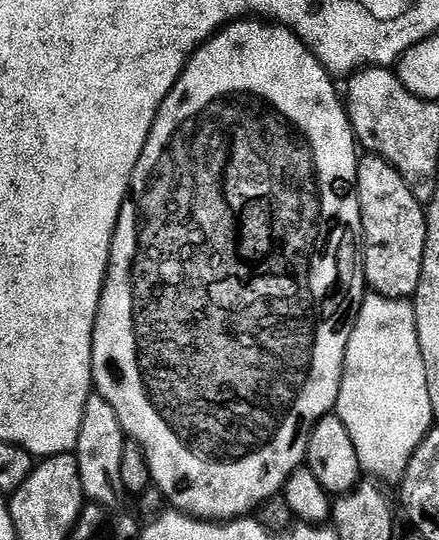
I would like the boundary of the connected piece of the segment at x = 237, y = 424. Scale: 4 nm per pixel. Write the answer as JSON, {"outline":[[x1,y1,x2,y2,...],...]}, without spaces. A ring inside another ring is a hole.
{"outline":[[243,18,227,24,216,36,210,37,197,52,191,56,186,69,180,74,176,86,164,98,160,110,156,114,156,122,150,131,148,142,144,146,144,154,140,154,140,162,136,162,134,176,130,180,130,194,118,225,112,238,110,247,110,266,106,269,106,284,102,287,100,306,96,314,94,327,94,341,92,342,92,366,94,367,94,388,97,395,103,396,116,410,122,423,122,430,131,441,136,442,146,455,150,467,150,479,166,496,167,501,177,511,185,512,191,518,203,522,229,522,239,518,246,518,255,510,262,507,267,500,279,495,285,489,288,478,296,469,303,467,308,450,308,442,312,430,325,418,335,411,340,386,342,385,342,371,348,338,354,329,353,319,348,318,355,311,354,279,360,276,360,236,362,231,362,215,358,201,358,162,360,148,354,139,354,127,350,125,350,113,344,103,340,92,334,89,335,81,329,72,323,68,322,63,306,47,306,43,289,28,275,26,270,22,263,22,258,18]]}

